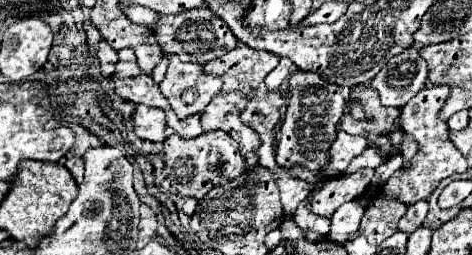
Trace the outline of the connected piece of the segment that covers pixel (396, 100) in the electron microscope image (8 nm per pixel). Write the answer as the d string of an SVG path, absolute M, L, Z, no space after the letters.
M412 44L400 56L394 56L384 66L384 72L374 76L370 86L380 92L384 106L402 108L426 86L426 80L428 66L420 56L420 48Z

